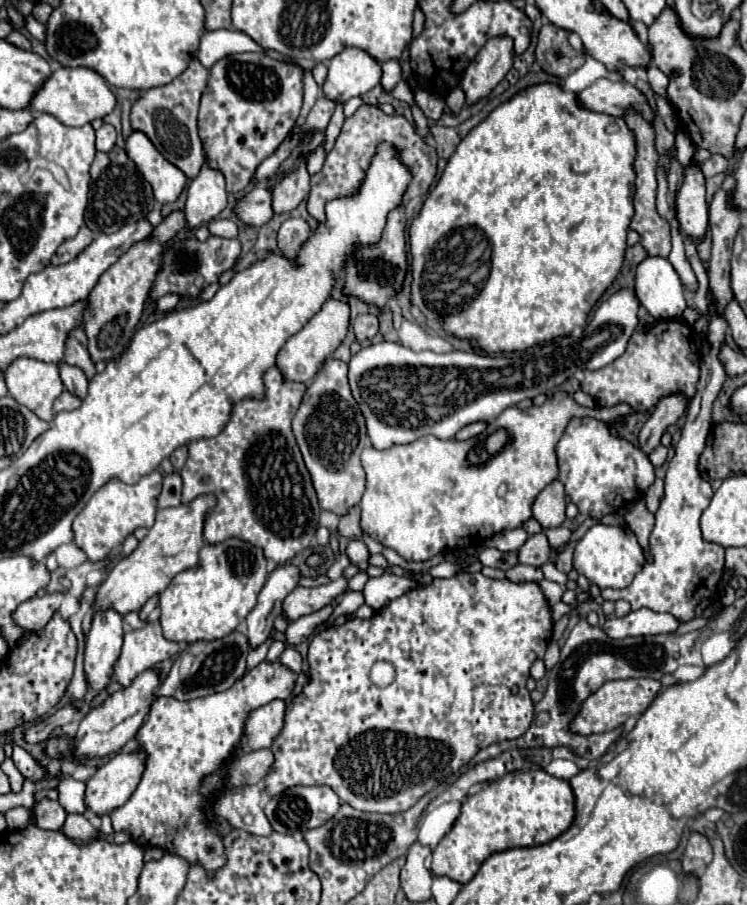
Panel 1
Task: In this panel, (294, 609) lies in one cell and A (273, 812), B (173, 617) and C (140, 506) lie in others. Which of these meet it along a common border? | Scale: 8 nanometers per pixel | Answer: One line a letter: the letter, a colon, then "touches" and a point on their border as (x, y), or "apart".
A: apart
B: apart
C: apart

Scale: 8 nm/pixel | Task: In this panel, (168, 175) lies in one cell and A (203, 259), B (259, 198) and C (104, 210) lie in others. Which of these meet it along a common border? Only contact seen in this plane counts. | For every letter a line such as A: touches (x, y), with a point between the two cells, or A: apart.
A: apart
B: apart
C: touches (142, 174)

